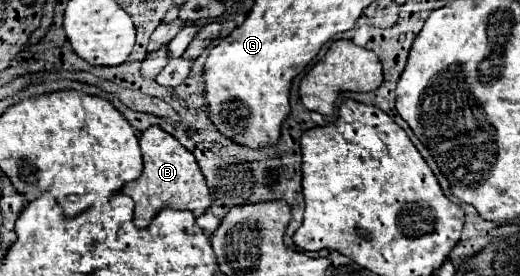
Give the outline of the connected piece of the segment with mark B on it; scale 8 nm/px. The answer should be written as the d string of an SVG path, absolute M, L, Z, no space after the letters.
M151 126L141 132L139 148L143 154L143 174L135 182L127 182L127 186L123 186L123 192L135 202L133 224L137 228L145 228L161 208L179 208L201 216L211 206L213 200L197 160L187 148L179 144L177 138L157 126Z

